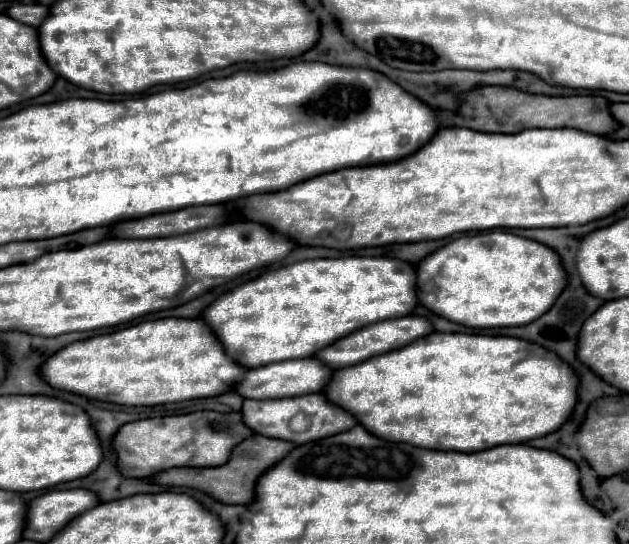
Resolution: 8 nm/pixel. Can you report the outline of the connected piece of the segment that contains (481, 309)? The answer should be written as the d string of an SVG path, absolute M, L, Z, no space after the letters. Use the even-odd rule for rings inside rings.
M489 232L477 236L461 236L437 252L425 256L419 264L419 304L437 316L467 328L501 328L523 326L543 316L557 300L559 290L565 286L565 270L555 250L507 232Z

